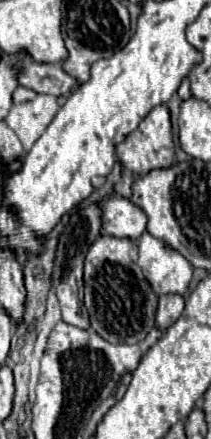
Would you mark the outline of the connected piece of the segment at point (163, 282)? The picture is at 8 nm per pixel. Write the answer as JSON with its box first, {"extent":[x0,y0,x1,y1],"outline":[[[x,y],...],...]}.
{"extent":[138,232,192,296],"outline":[[[148,232],[138,238],[138,248],[138,266],[158,296],[188,292],[192,264],[180,252],[174,252],[166,242]]]}

